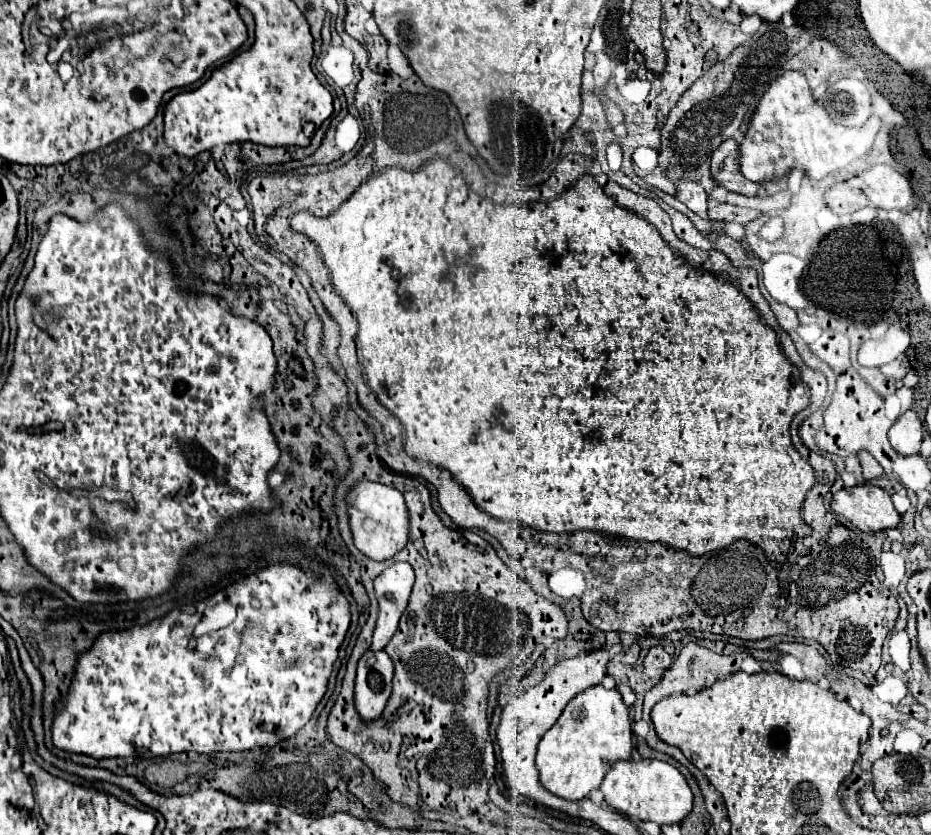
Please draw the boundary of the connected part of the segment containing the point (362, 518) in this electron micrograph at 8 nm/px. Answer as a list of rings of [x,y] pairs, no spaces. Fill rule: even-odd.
[[[357,481],[357,485],[347,493],[347,515],[349,527],[353,533],[355,547],[369,559],[383,561],[395,555],[401,547],[405,547],[405,539],[409,537],[409,517],[405,511],[403,493],[395,487],[387,487],[373,481]]]

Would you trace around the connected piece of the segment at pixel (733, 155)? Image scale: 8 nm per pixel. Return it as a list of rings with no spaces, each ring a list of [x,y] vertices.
[[[727,139],[717,147],[711,157],[711,171],[717,183],[725,185],[729,191],[741,193],[745,197],[755,197],[759,183],[747,181],[741,175],[741,161],[739,161],[739,143],[735,139]]]

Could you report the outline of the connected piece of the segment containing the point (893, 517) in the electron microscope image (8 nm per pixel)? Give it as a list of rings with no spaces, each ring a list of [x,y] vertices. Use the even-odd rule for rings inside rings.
[[[869,483],[841,489],[831,499],[831,509],[849,519],[863,533],[897,527],[901,515],[895,511],[891,495]]]

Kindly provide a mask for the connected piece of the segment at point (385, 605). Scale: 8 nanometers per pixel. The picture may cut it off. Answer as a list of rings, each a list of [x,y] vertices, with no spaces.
[[[405,561],[393,563],[381,575],[375,577],[373,585],[379,603],[379,615],[377,615],[377,625],[371,643],[373,651],[383,649],[393,637],[393,633],[397,631],[397,623],[407,607],[413,581],[415,581],[413,567]]]

